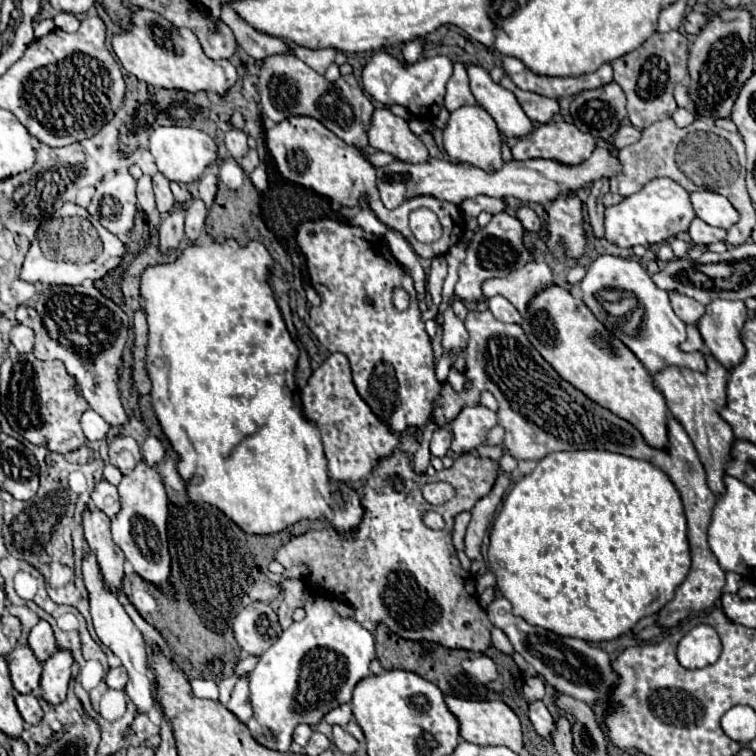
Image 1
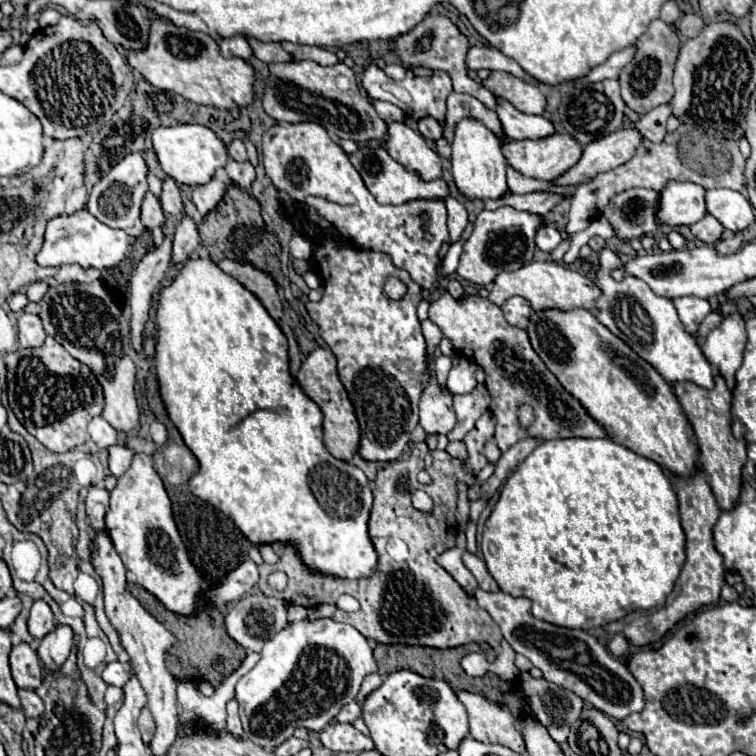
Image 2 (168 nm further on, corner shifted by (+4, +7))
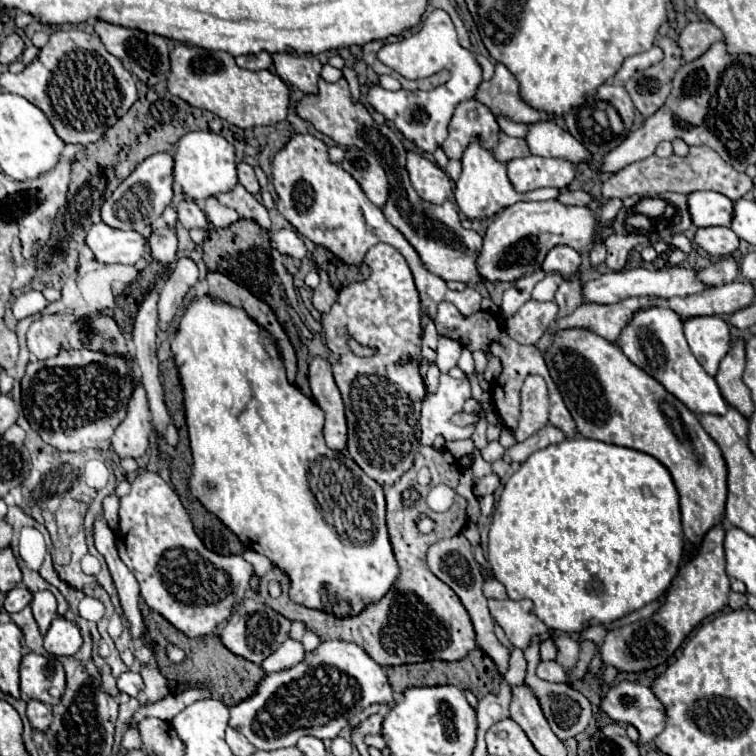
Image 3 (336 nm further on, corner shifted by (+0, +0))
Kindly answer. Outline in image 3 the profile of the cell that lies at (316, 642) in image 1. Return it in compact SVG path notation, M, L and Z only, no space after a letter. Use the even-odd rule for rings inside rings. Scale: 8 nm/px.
M327 639L315 651L307 651L305 659L295 667L267 673L253 695L231 707L229 725L243 733L257 749L273 751L297 745L299 737L305 735L323 741L335 739L351 717L365 707L373 703L391 707L393 701L385 667L377 665L357 643Z

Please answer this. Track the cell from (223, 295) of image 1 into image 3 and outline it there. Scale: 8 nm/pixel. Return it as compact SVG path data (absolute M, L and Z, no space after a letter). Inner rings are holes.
M203 295L185 309L177 335L171 341L171 351L183 387L185 421L193 453L191 493L207 511L217 515L247 549L251 547L269 557L289 575L291 599L295 599L295 603L333 615L335 611L351 611L351 615L355 615L367 607L367 603L381 599L399 577L385 527L383 487L367 477L355 461L327 447L323 436L324 412L287 381L281 349L273 335L249 317L243 307ZM307 443L311 443L317 455L321 453L319 465L331 469L331 477L327 471L321 471L321 467L317 469L317 493L309 487L311 483L307 479L311 453L307 451L305 455Z

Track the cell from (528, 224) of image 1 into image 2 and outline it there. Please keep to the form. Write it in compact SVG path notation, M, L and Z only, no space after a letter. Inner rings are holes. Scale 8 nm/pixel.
M541 226L539 228L539 232L537 232L537 246L539 246L539 250L543 250L543 252L551 252L551 250L555 250L559 244L561 244L561 234L557 232L557 228L555 226Z

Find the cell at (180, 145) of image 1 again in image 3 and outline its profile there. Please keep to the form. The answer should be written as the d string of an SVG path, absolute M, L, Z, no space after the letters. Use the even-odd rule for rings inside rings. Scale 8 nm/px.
M193 131L183 135L175 143L173 153L173 177L183 187L183 193L193 201L203 201L207 197L215 197L219 193L231 191L237 183L235 171L235 149L221 135L213 131Z

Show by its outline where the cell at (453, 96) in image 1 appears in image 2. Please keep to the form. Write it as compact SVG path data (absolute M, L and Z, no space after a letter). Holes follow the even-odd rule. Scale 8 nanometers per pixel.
M451 94L447 98L447 116L445 116L445 128L443 128L443 138L451 144L451 136L455 130L455 124L463 118L475 118L479 122L483 122L491 132L495 132L495 136L499 138L499 142L507 142L507 136L499 124L499 118L493 110L485 108L483 102L479 102L477 98L469 96L469 94Z

